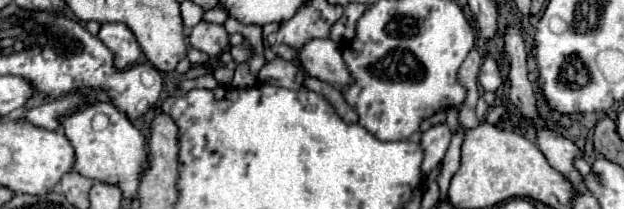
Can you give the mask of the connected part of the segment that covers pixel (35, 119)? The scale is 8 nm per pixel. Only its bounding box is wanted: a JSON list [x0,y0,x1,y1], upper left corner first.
[24,94,90,130]

